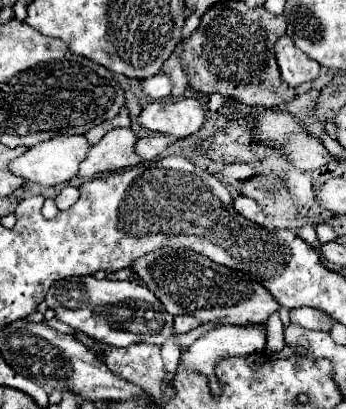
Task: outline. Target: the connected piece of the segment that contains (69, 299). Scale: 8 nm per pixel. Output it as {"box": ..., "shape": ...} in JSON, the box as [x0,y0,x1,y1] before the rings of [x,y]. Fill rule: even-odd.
{"box":[46,276,216,348],"shape":[[[92,276],[64,278],[50,286],[46,294],[46,304],[48,308],[56,310],[56,318],[62,320],[64,324],[110,346],[130,346],[138,342],[162,346],[166,340],[176,338],[176,344],[180,348],[186,348],[192,342],[196,342],[204,332],[216,326],[210,322],[210,324],[198,326],[190,334],[178,334],[174,330],[174,316],[170,316],[164,310],[158,298],[146,286],[140,286],[128,280],[124,282],[108,280],[108,278],[96,280]]]}

